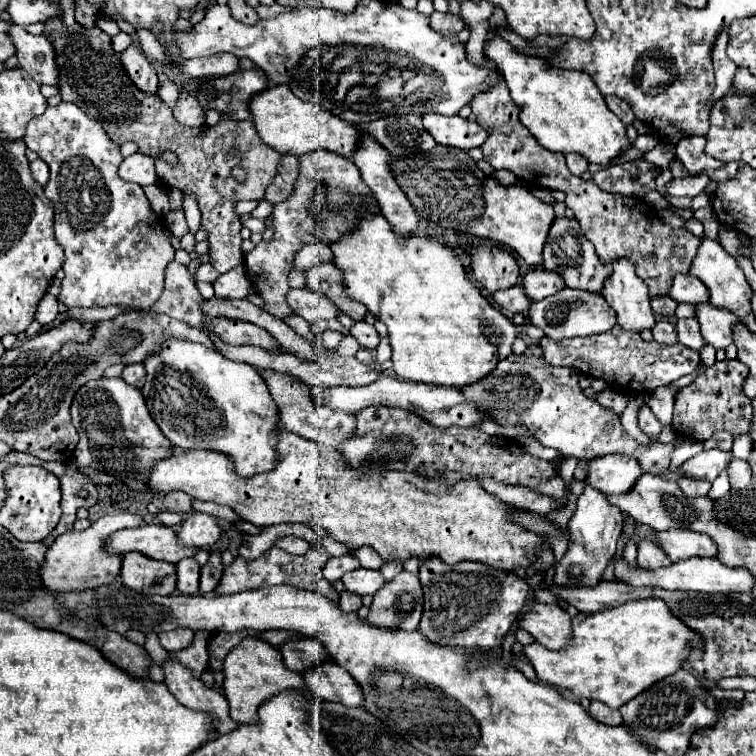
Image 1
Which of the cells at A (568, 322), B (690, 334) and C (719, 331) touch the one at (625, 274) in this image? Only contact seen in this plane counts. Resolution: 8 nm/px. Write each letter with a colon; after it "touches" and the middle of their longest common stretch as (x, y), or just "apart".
A: touches (610, 307)
B: apart
C: apart

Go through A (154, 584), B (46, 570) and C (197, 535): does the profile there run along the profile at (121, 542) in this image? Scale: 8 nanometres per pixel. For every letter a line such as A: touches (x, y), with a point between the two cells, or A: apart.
A: touches (149, 557)
B: touches (113, 533)
C: touches (183, 545)

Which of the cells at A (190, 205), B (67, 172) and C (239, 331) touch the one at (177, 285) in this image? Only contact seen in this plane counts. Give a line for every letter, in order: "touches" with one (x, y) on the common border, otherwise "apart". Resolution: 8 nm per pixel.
A: apart
B: touches (164, 285)
C: touches (204, 322)

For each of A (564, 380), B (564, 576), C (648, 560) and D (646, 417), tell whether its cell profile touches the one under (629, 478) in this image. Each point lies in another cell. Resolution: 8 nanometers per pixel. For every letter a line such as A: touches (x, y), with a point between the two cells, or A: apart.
A: touches (621, 454)
B: touches (596, 488)
C: apart
D: apart

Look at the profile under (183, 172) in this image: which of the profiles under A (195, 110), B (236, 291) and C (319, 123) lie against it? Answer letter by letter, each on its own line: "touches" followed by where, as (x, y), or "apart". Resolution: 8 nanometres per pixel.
A: touches (182, 124)
B: touches (233, 269)
C: touches (262, 140)

